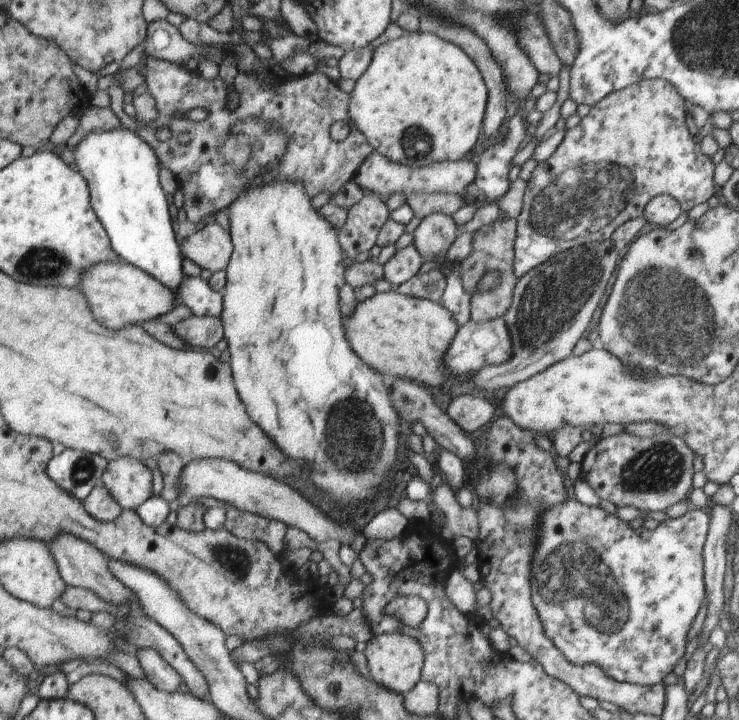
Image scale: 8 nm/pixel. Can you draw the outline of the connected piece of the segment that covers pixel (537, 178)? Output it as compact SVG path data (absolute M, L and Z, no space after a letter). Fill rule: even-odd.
M649 79L635 81L619 91L610 92L605 98L599 100L591 106L589 112L581 117L578 124L571 129L565 130L563 139L555 148L554 152L545 160L538 162L531 172L530 178L526 181L526 187L522 196L522 207L516 216L519 220L519 236L515 236L515 276L519 278L530 271L538 264L545 263L552 256L558 255L560 250L575 248L575 245L586 245L595 241L604 241L610 238L611 232L620 224L631 218L637 218L644 206L650 202L654 196L669 195L673 197L683 211L689 212L694 206L706 203L707 198L713 194L713 163L710 157L699 152L700 144L693 142L687 128L685 128L685 102L682 95L663 79Z

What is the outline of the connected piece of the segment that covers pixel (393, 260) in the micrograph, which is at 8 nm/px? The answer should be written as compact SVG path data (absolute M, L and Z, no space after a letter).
M413 244L396 250L393 256L382 266L383 279L395 288L413 278L423 260Z

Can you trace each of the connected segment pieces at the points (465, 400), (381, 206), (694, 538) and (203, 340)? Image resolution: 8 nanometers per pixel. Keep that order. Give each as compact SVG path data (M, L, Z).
M464 394L450 399L445 414L466 433L472 433L491 420L493 406L485 396L479 398L478 394Z
M364 192L360 200L346 212L343 226L338 230L338 243L349 258L368 252L377 233L388 219L388 208L379 196Z
M564 500L562 503L550 506L538 516L538 535L536 545L530 558L531 594L534 596L538 611L542 613L543 624L547 627L547 636L563 648L563 656L574 665L594 664L607 677L620 683L635 683L641 686L658 685L671 673L677 658L685 654L685 634L705 598L703 578L701 578L701 546L706 539L710 517L700 508L689 507L680 517L665 519L658 522L653 530L639 527L633 529L628 523L619 520L613 513L606 513L600 507L590 507L574 500Z
M192 315L173 326L176 333L193 348L211 348L224 337L223 324L219 317Z

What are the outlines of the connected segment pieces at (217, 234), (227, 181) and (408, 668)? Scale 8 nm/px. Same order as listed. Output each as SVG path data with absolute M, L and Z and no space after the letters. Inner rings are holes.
M216 222L191 230L181 245L185 258L211 273L223 271L232 253L228 231Z
M150 55L147 58L143 74L147 88L156 98L158 115L151 125L142 125L137 116L132 118L136 123L135 132L153 146L161 166L175 174L179 185L178 206L187 225L200 226L203 216L228 206L232 202L232 192L239 196L246 187L262 186L269 180L301 181L310 199L322 190L331 196L341 184L353 180L357 168L374 150L366 136L350 121L350 96L343 94L321 72L309 75L307 82L301 78L276 76L276 80L279 78L283 82L281 88L277 87L277 93L265 90L267 84L271 84L268 81L238 73L233 87L239 94L239 103L233 112L228 112L225 110L226 88L219 78L205 81L198 72L185 70L183 65L171 64ZM313 86L317 86L319 100L313 100ZM313 102L319 102L319 110L313 118L303 118L301 111L311 110ZM195 108L207 110L207 115L199 122L183 115ZM337 120L347 123L349 132L344 140L333 142L327 128ZM158 126L170 127L171 138L157 142L155 128ZM185 132L190 136L186 145L179 140Z
M395 631L394 633L373 635L366 642L363 654L365 655L365 662L367 662L365 674L386 689L404 694L421 679L424 650L415 637L409 636L405 632Z

